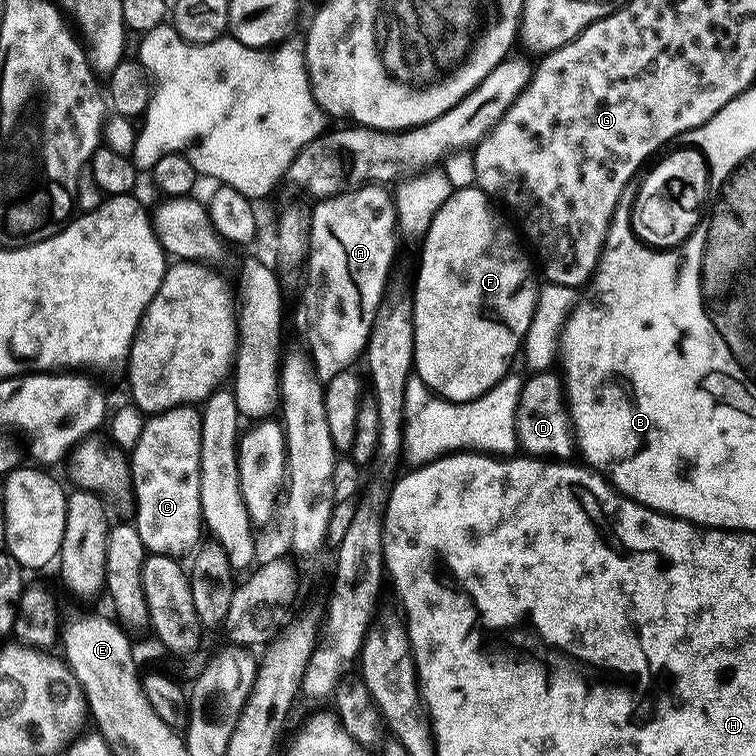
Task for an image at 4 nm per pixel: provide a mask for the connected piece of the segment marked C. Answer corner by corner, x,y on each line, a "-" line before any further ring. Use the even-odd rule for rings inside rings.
181,406
179,408
167,408
164,412
157,412
149,415
144,422
144,429
138,438
136,445
130,450
130,471
132,474
132,490
134,493
134,509
136,508
136,517
134,523
138,534
142,538
145,549
149,553
158,556
183,557
183,552
191,553
197,547
201,539
202,517
200,515
200,412
192,406

